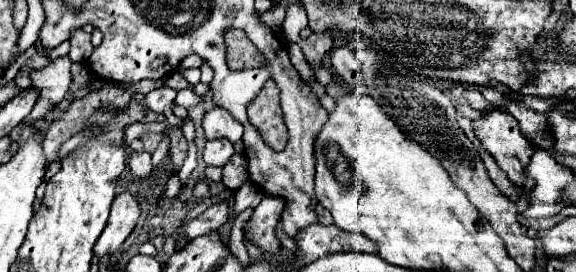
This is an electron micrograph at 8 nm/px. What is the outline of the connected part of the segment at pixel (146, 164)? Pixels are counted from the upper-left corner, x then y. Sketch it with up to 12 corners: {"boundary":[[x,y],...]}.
{"boundary":[[146,151],[128,153],[128,165],[136,179],[146,179],[152,173],[152,155]]}

